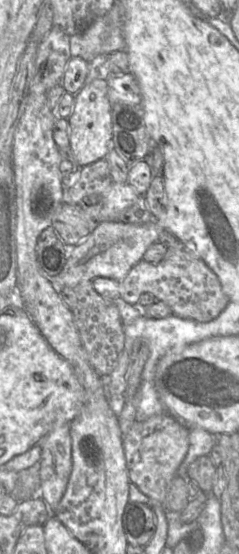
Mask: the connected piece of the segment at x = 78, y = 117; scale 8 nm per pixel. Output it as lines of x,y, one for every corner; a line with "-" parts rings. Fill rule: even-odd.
94,80
86,83
75,94
75,104
69,123
69,146
80,167
105,159
113,147
111,102
108,98
107,80

